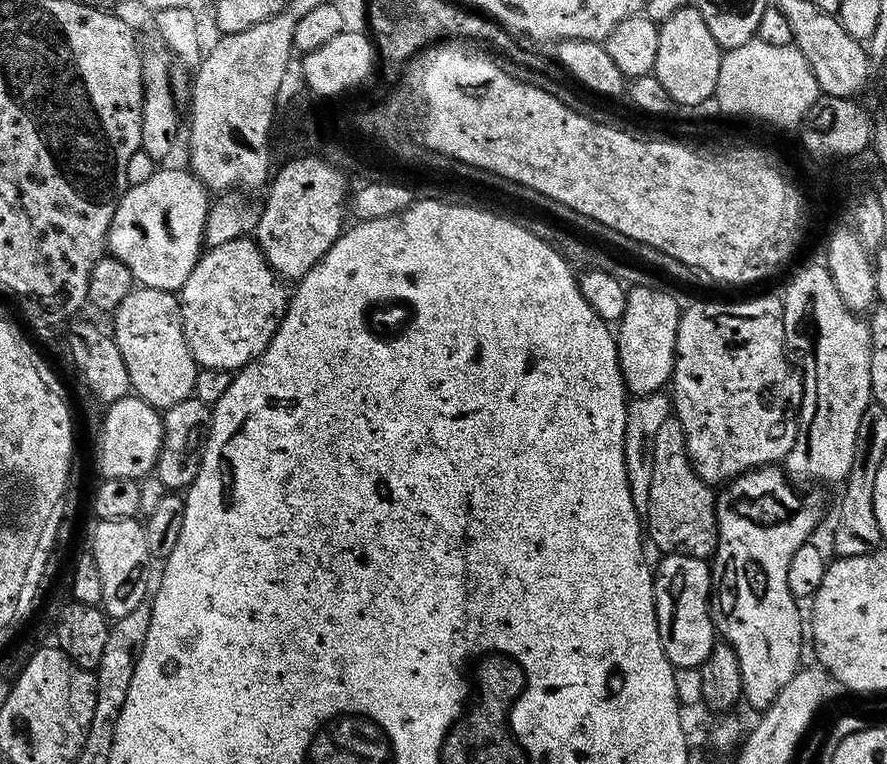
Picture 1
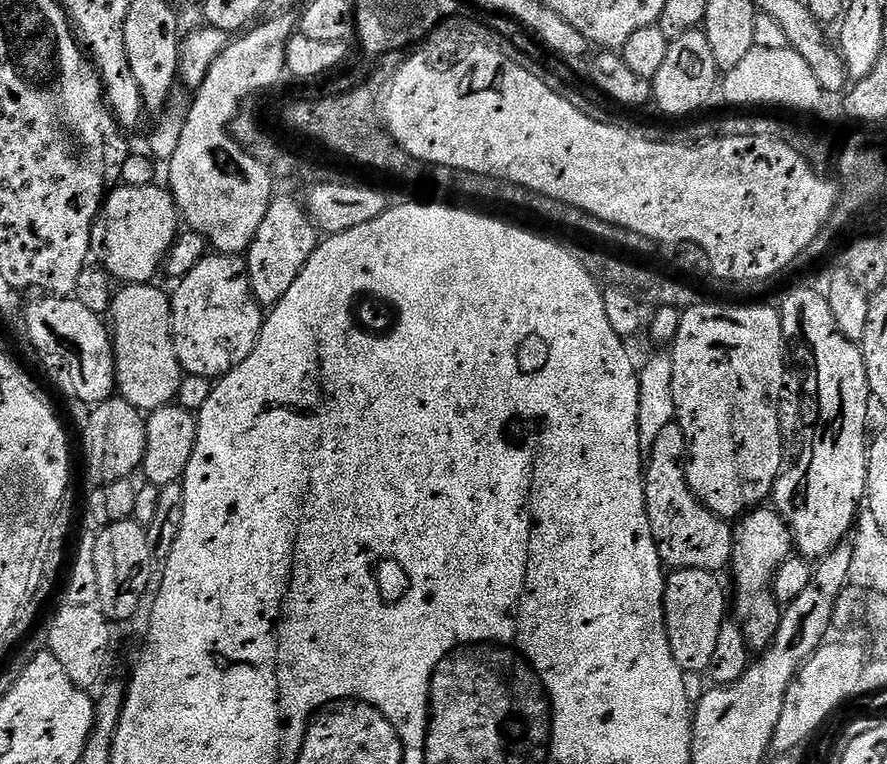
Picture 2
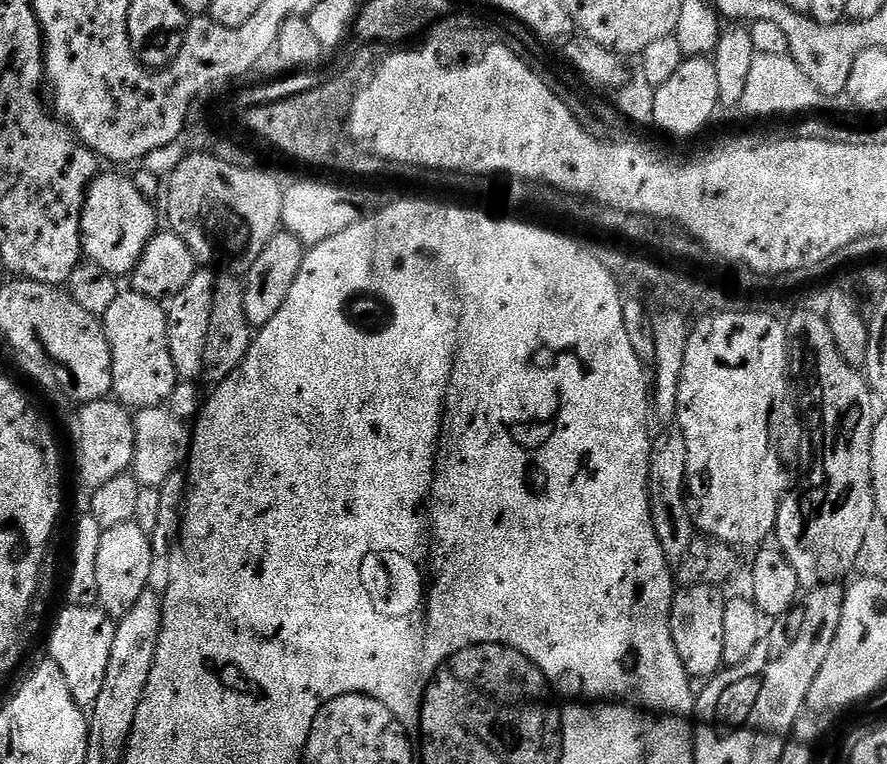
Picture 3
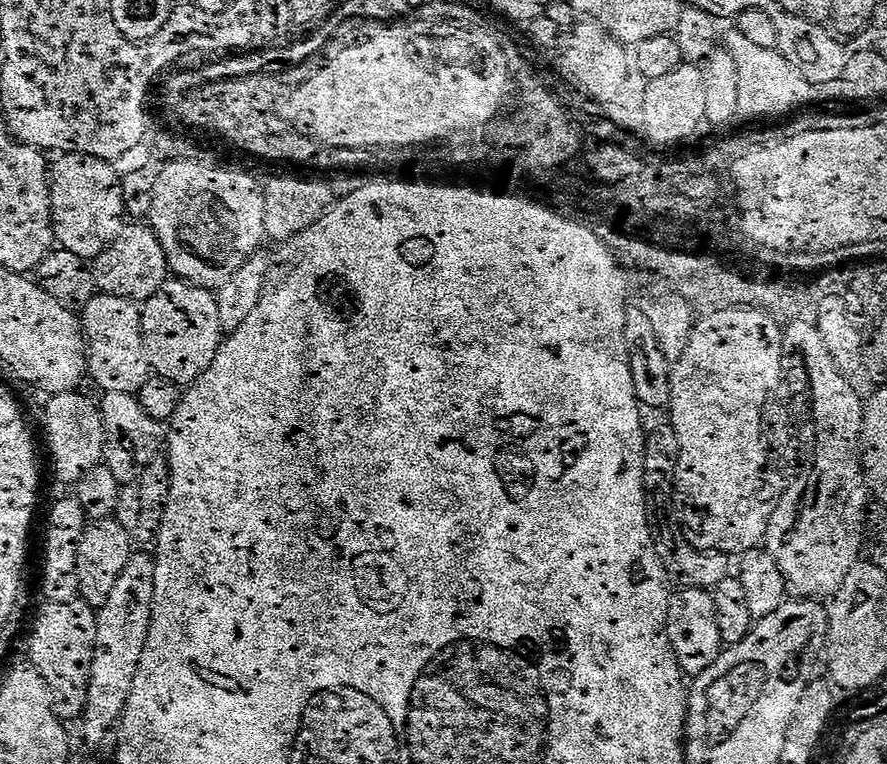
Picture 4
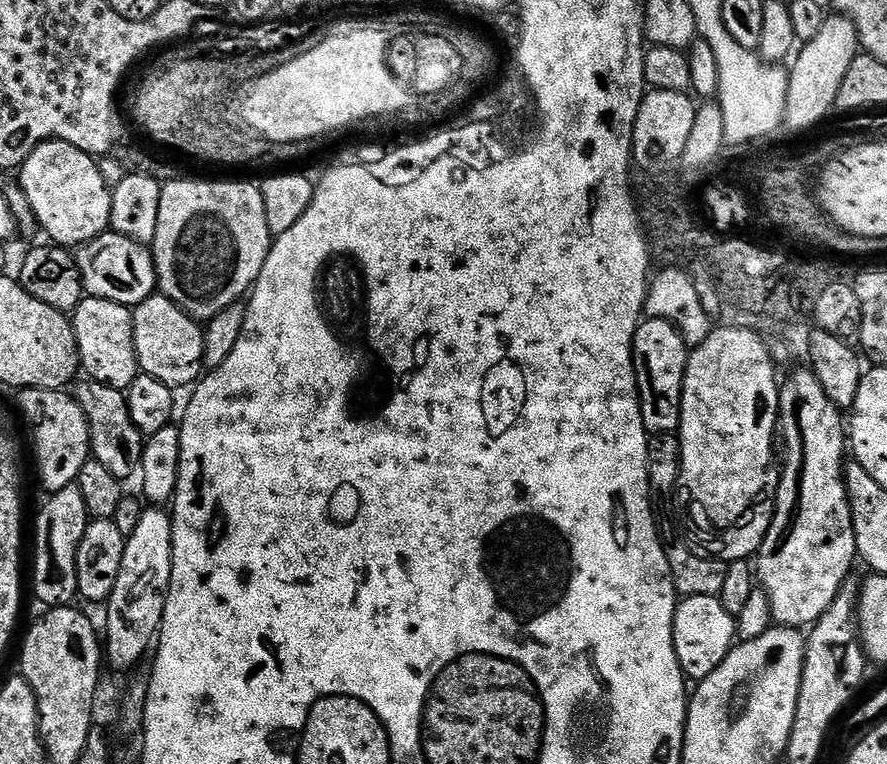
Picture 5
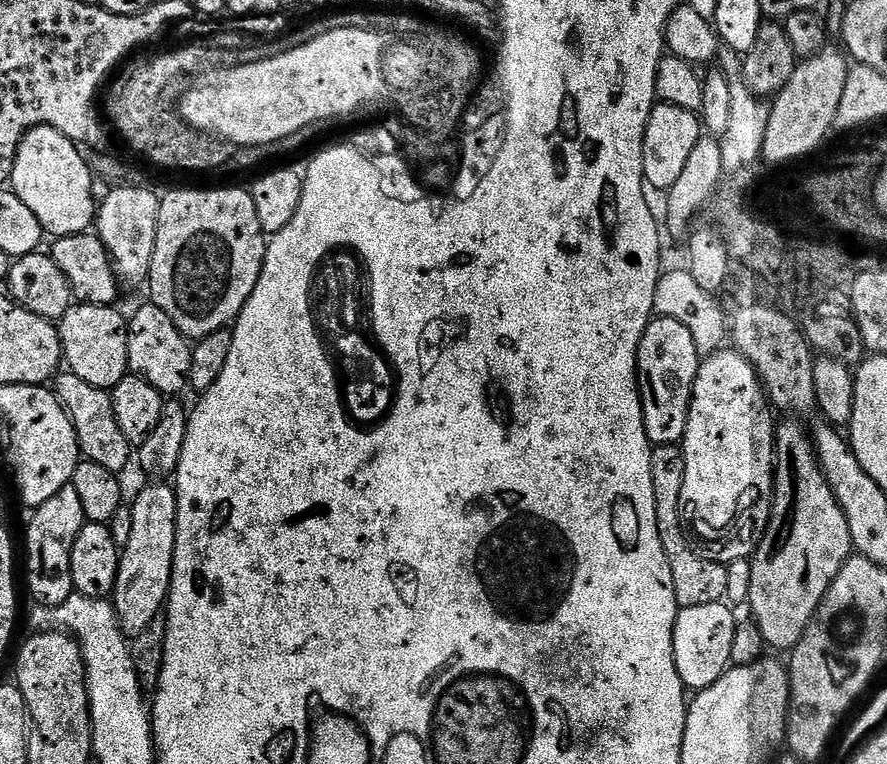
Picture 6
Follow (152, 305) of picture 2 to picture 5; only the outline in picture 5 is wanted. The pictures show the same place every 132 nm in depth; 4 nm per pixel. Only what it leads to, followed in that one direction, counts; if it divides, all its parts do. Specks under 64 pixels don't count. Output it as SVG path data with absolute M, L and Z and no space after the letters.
M85 295L76 311L71 313L72 329L80 351L80 367L85 373L88 371L92 375L91 379L95 383L104 384L108 388L126 390L136 381L136 377L141 375L140 363L136 357L136 347L134 346L132 313L133 309L127 304L110 302L106 298L94 298L89 295Z

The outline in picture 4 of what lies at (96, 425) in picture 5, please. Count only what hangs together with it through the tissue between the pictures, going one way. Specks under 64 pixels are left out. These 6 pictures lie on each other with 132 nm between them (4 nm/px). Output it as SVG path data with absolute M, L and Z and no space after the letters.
M105 392L99 398L100 416L104 419L104 460L108 468L114 470L114 478L118 478L121 486L139 485L144 471L157 463L165 451L165 425L150 418L150 414L142 410L139 399L133 394Z

